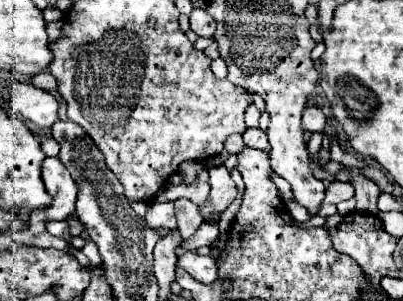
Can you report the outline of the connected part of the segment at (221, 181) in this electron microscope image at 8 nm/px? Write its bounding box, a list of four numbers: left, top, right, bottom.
[198,166,236,216]

